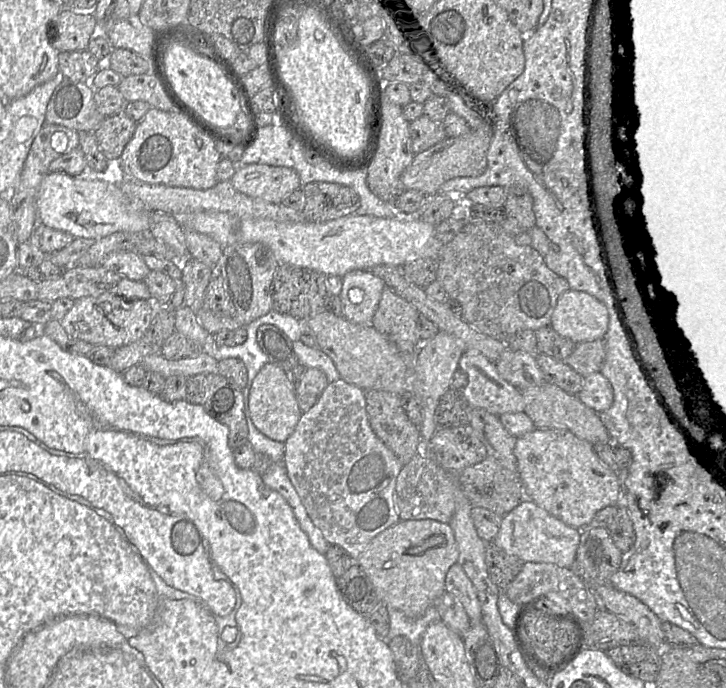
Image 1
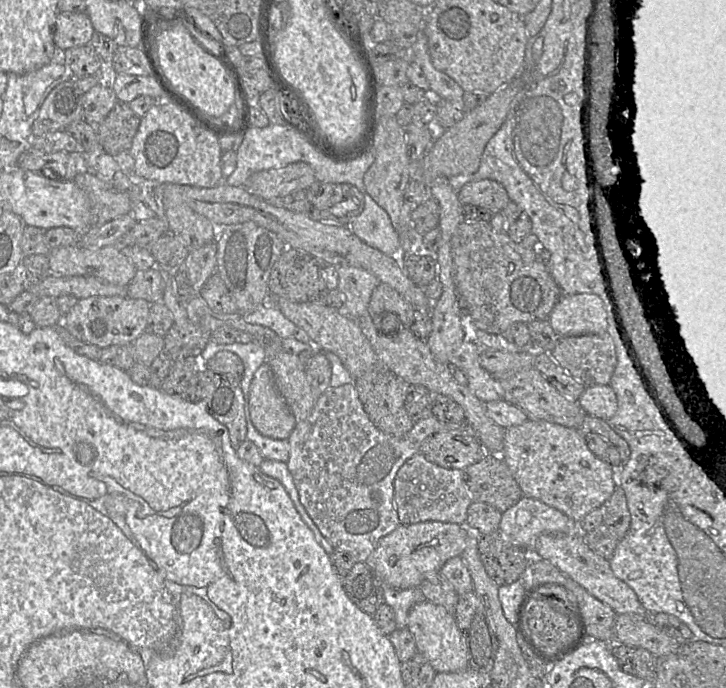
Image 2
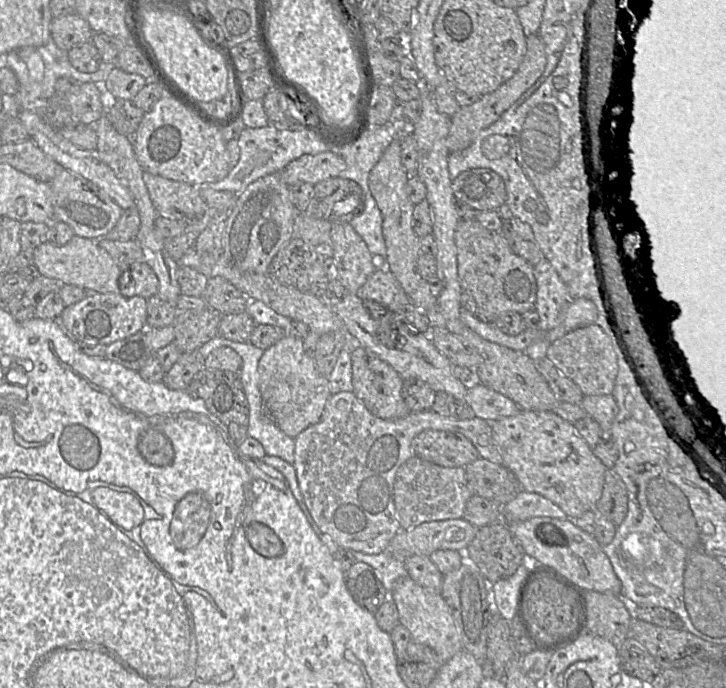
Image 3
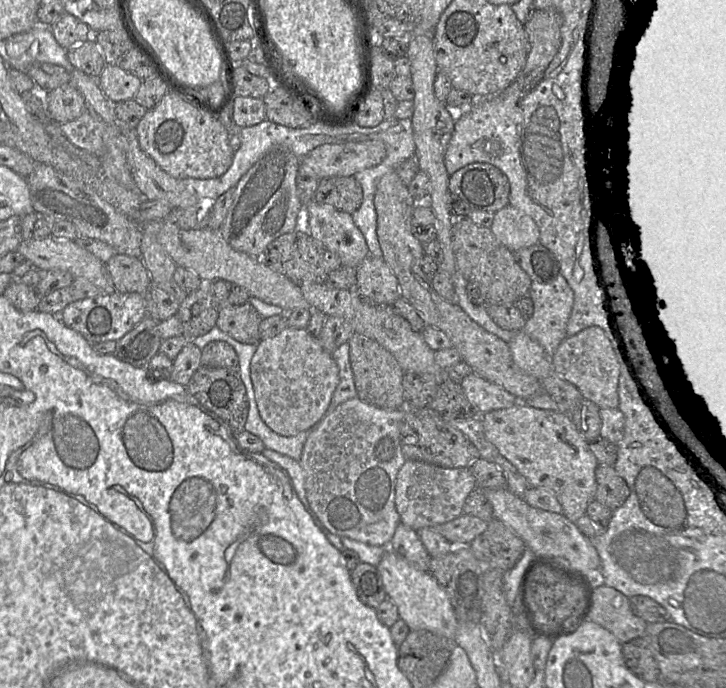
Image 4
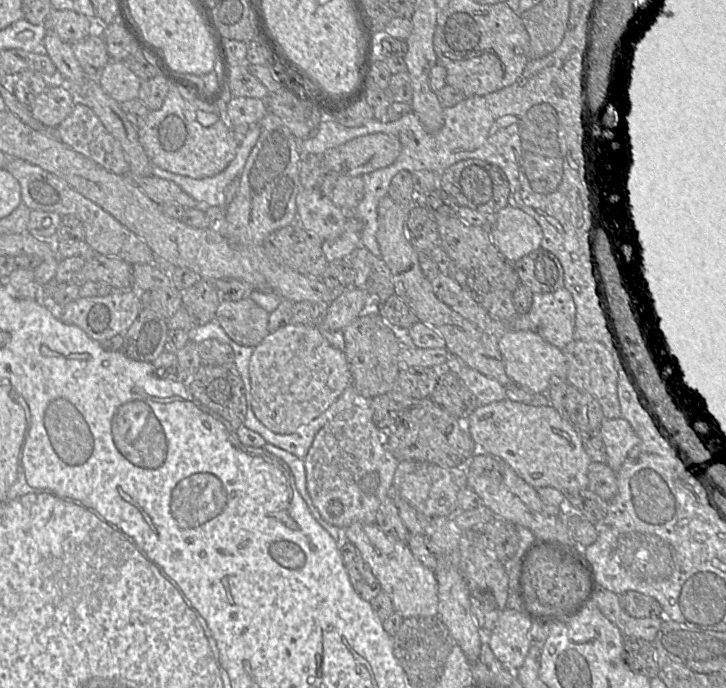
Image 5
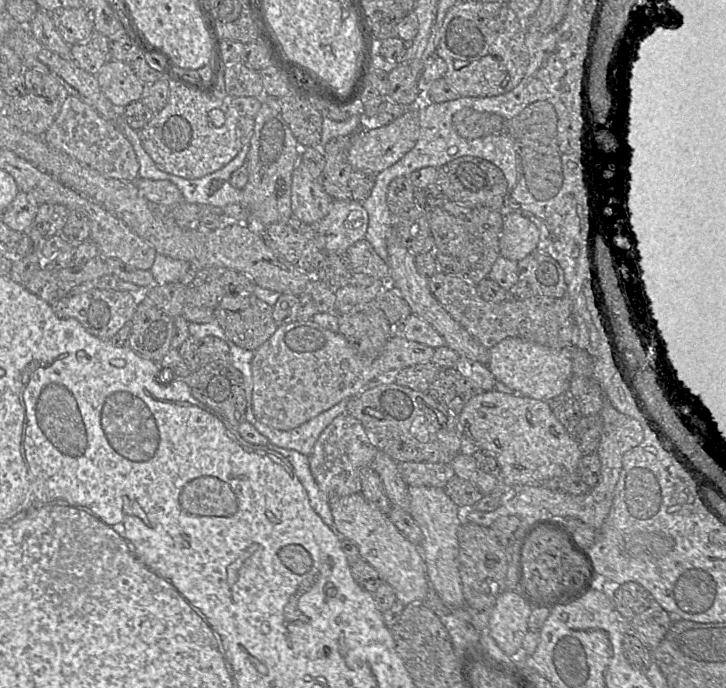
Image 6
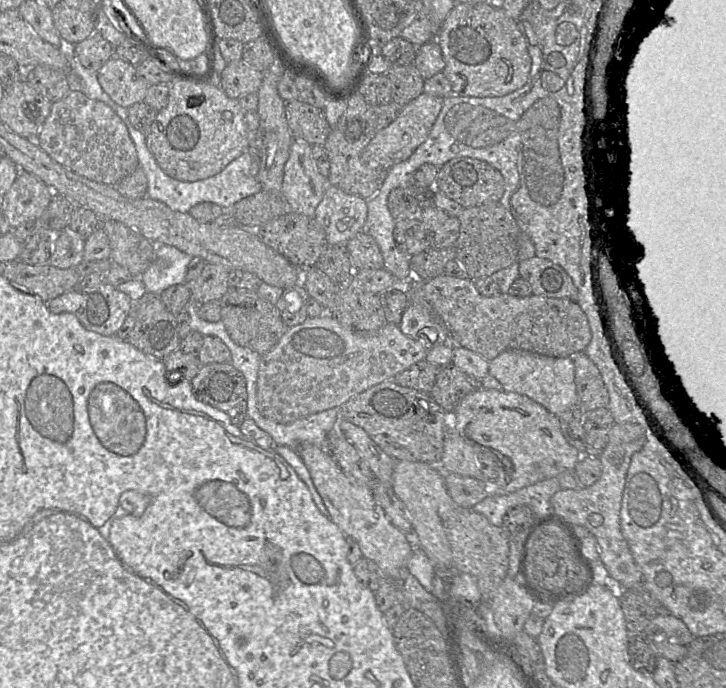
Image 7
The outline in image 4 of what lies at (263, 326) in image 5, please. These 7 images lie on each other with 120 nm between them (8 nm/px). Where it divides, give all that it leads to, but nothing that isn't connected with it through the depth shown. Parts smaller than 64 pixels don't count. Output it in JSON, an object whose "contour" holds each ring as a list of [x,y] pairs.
{"contour":[[[250,303],[241,306],[221,306],[216,326],[237,342],[258,345],[262,317]]]}

